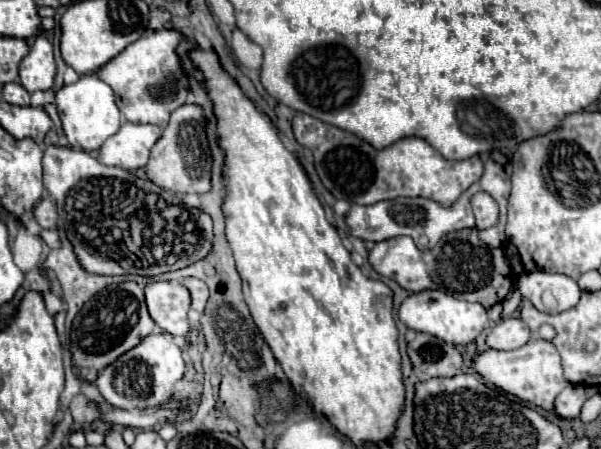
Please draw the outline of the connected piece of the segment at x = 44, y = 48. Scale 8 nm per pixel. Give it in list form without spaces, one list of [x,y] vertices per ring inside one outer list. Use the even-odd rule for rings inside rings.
[[[39,35],[33,43],[29,55],[19,65],[19,77],[21,85],[33,93],[33,91],[47,91],[53,87],[57,75],[57,65],[53,57],[53,45]]]

